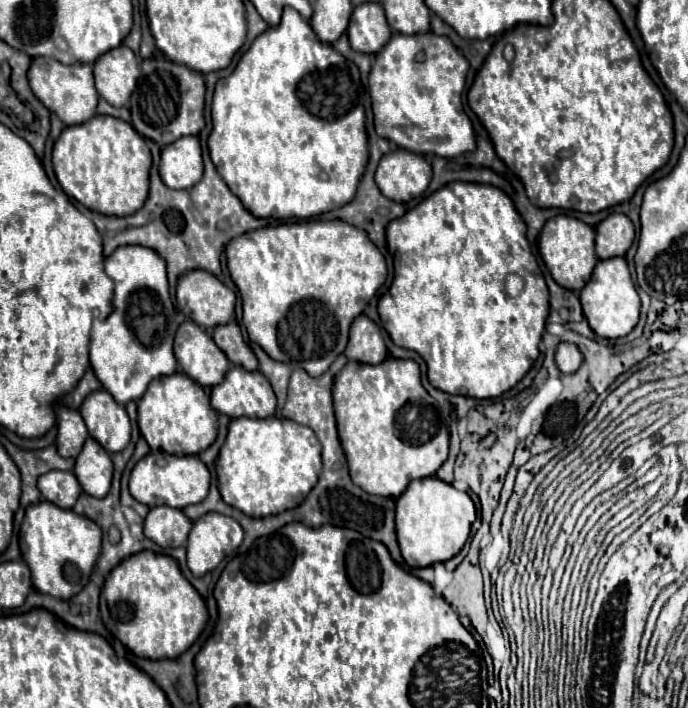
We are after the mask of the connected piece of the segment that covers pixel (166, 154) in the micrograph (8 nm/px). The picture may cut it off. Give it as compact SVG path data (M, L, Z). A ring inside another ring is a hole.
M183 136L161 150L159 164L161 180L173 188L183 190L197 184L203 176L203 158L197 136Z

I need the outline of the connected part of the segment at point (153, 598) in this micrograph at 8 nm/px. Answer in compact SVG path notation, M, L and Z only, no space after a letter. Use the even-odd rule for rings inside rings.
M141 552L141 556L131 556L129 560L123 560L105 580L103 596L99 602L101 618L107 626L107 630L133 654L149 660L163 660L163 658L177 658L183 654L203 632L207 624L207 608L203 598L197 594L197 590L185 580L181 574L177 562L169 556L161 556L155 552Z

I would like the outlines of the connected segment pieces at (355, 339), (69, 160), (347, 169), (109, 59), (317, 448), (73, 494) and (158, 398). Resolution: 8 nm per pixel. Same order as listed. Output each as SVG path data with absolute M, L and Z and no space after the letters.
M365 314L357 316L357 320L353 320L351 324L345 356L361 364L379 364L387 358L387 348L381 330Z
M95 116L87 124L63 128L53 148L53 168L67 196L105 216L131 216L147 200L151 152L135 128L119 118Z
M285 8L281 24L275 26L275 28L267 28L263 34L259 34L253 40L251 48L239 60L239 64L233 70L233 74L229 78L223 78L223 80L217 82L215 94L213 94L213 104L211 104L211 118L213 118L213 132L211 132L209 142L207 142L209 144L209 152L211 152L211 160L213 160L219 176L229 186L229 190L241 200L241 204L255 218L277 218L277 220L311 218L311 216L319 216L323 212L331 212L335 208L341 208L341 206L349 204L355 198L357 184L359 184L359 180L361 180L361 176L365 172L367 160L369 160L363 100L361 100L361 94L357 90L357 82L355 82L353 74L349 74L347 58L343 58L333 46L321 44L321 40L317 40L317 36L315 36L313 28L309 26L309 22L303 20L297 10Z
M127 46L113 48L93 64L97 92L111 106L127 106L139 78L139 62Z
M235 418L217 456L215 472L221 498L251 518L263 518L299 506L321 472L321 444L309 426L287 418Z
M65 470L47 472L45 476L39 478L37 488L45 500L57 504L59 508L73 508L73 504L77 502L79 494L81 494L81 486L79 486L75 474L65 472Z
M171 374L171 376L163 376L153 380L153 384L149 384L147 392L143 394L143 398L137 404L137 422L139 422L139 430L143 434L143 438L147 440L151 452L167 452L173 456L189 456L189 454L199 454L203 450L207 450L215 438L217 438L217 412L211 408L209 404L209 396L203 392L203 388L195 382L189 380L189 376L185 374Z

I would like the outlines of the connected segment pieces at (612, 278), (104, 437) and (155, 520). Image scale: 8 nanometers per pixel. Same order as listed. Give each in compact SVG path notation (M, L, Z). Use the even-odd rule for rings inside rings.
M609 258L609 260L599 260L591 280L585 284L585 288L579 292L581 306L583 306L583 316L589 322L591 330L601 336L601 338L621 338L627 336L639 322L639 294L633 286L629 266L625 258Z
M107 390L91 392L79 408L89 434L109 452L121 452L131 438L131 422Z
M155 506L145 518L143 532L161 548L179 548L187 542L191 526L191 520L181 510L171 506Z

